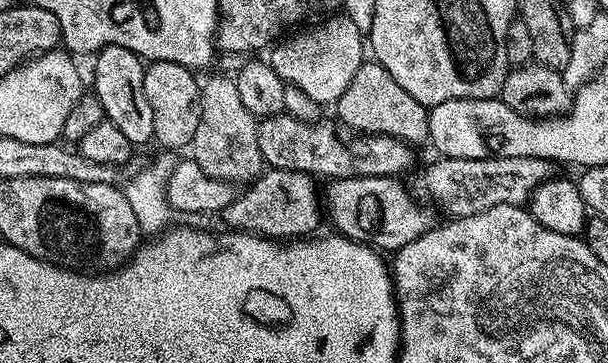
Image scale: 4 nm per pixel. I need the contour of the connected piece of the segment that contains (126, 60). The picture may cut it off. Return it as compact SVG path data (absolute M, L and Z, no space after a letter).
M106 46L99 50L94 62L94 86L92 92L100 100L105 121L116 124L124 136L135 147L148 143L154 137L152 128L152 107L148 105L148 96L144 96L144 72L146 66L143 59L128 48Z

